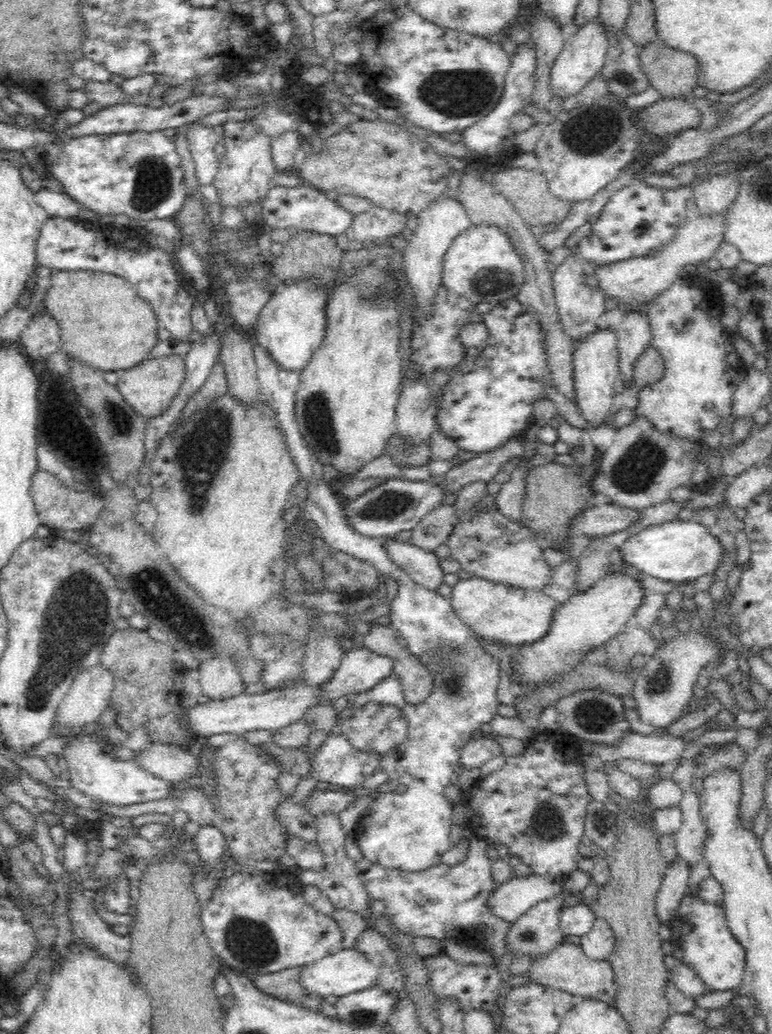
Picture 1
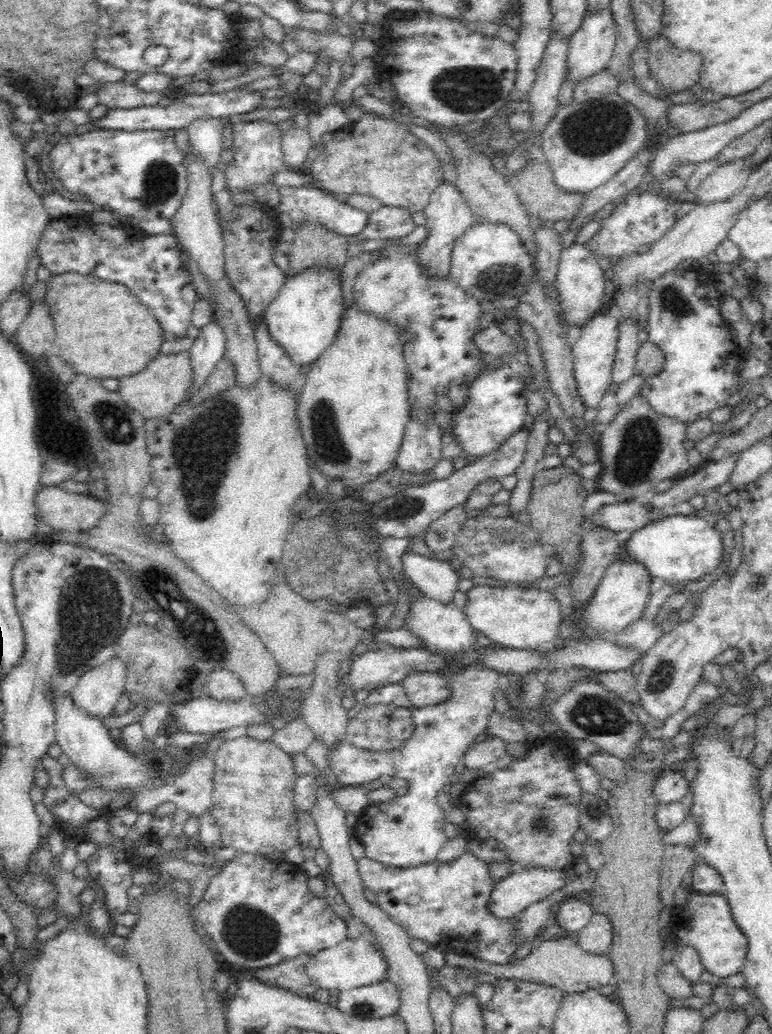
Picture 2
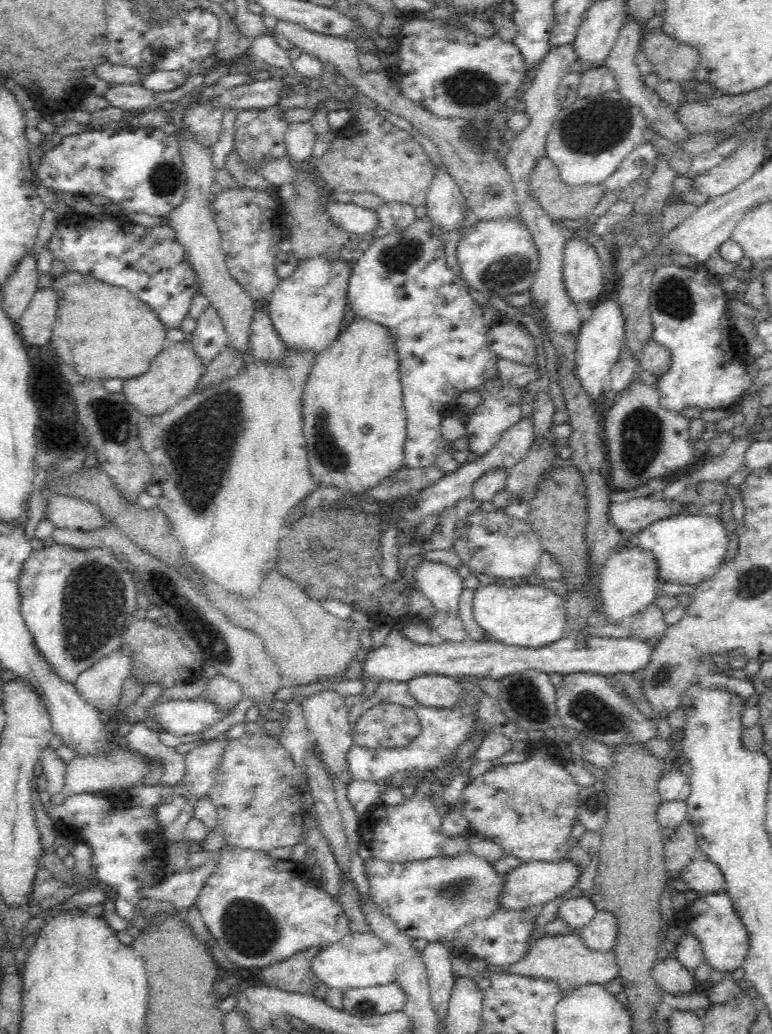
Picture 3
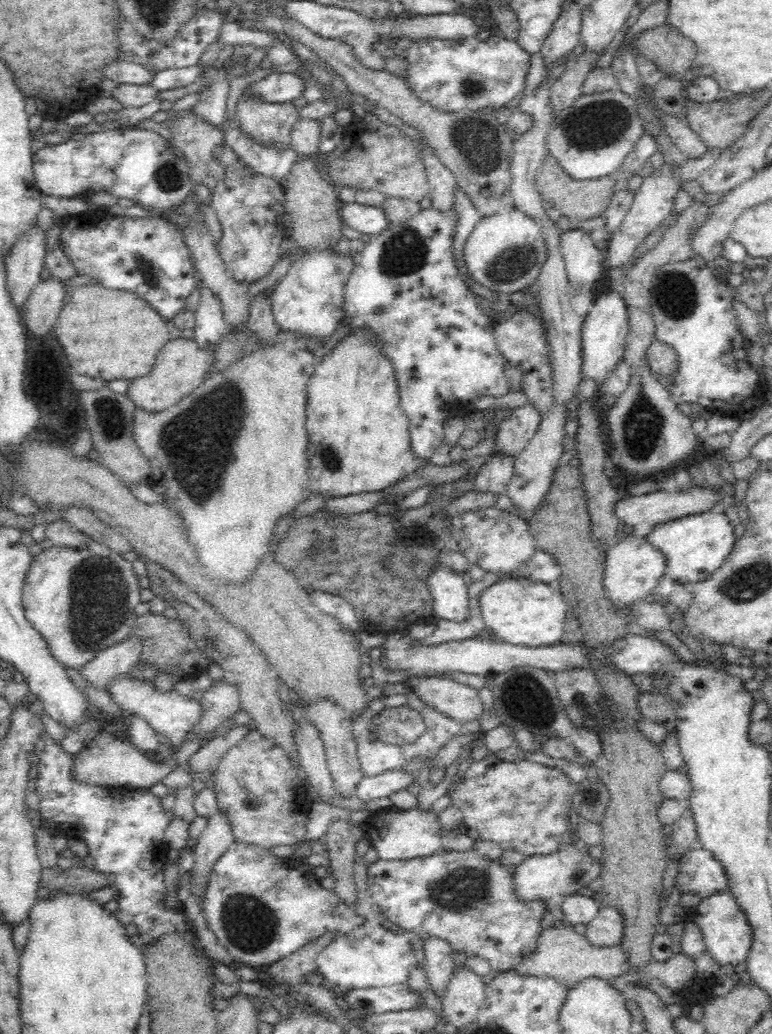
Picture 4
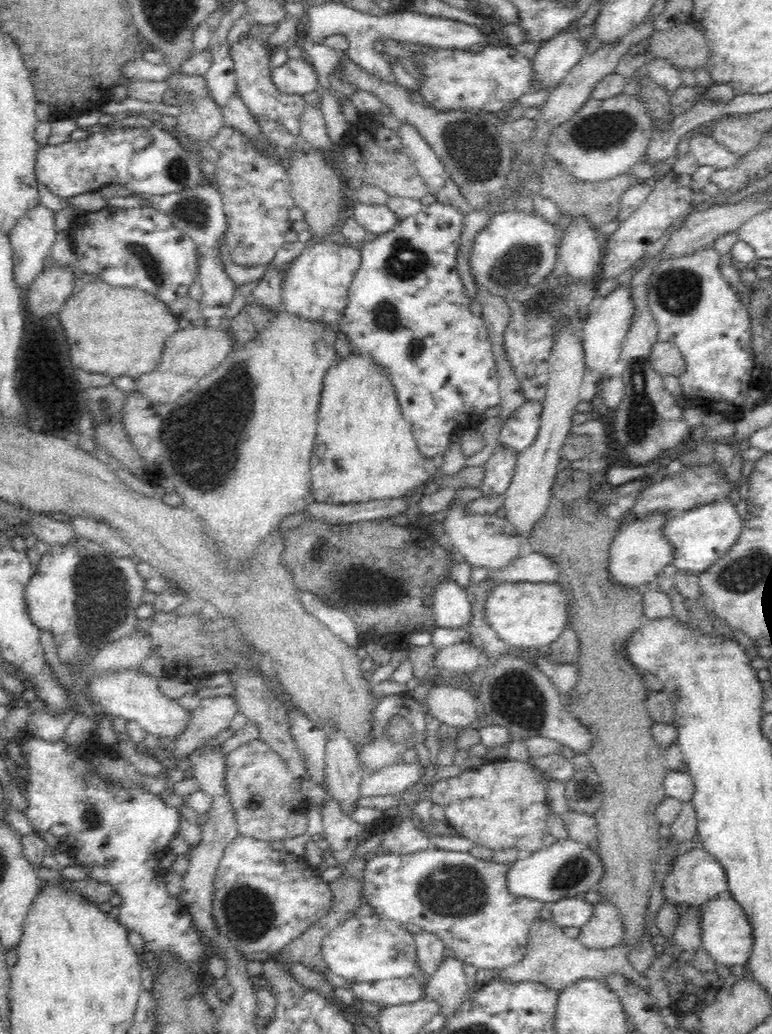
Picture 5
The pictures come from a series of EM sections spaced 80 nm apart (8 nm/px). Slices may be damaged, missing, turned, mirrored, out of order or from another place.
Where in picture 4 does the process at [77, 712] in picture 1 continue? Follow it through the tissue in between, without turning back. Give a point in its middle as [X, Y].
[121, 657]

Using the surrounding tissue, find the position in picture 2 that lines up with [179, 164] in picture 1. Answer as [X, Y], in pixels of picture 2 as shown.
[183, 166]

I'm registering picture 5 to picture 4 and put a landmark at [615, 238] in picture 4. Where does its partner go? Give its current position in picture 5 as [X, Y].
[618, 243]

